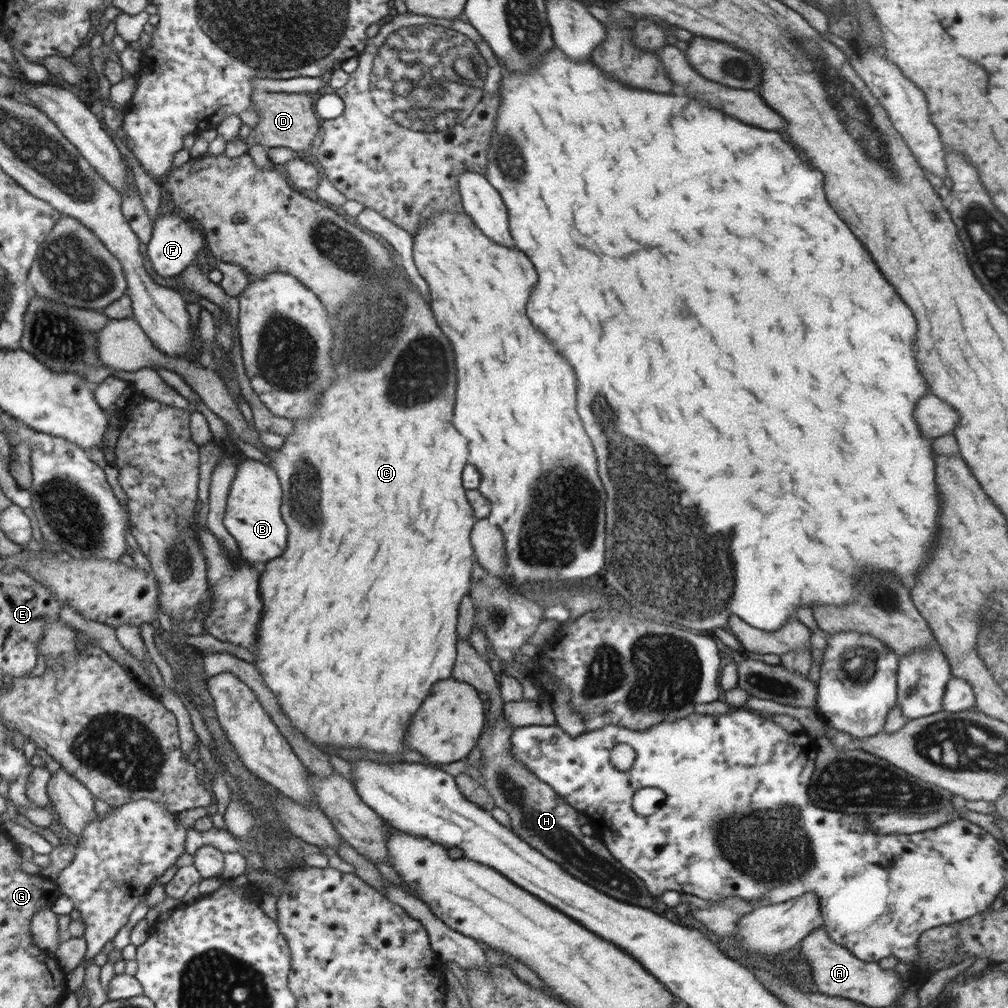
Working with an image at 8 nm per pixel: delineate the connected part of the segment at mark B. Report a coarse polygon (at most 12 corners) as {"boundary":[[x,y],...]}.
{"boundary":[[242,458],[223,516],[241,558],[287,544],[272,466]]}

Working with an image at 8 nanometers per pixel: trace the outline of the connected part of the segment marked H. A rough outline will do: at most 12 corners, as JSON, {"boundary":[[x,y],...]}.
{"boundary":[[487,726],[475,766],[512,831],[578,880],[663,913],[578,810]]}

